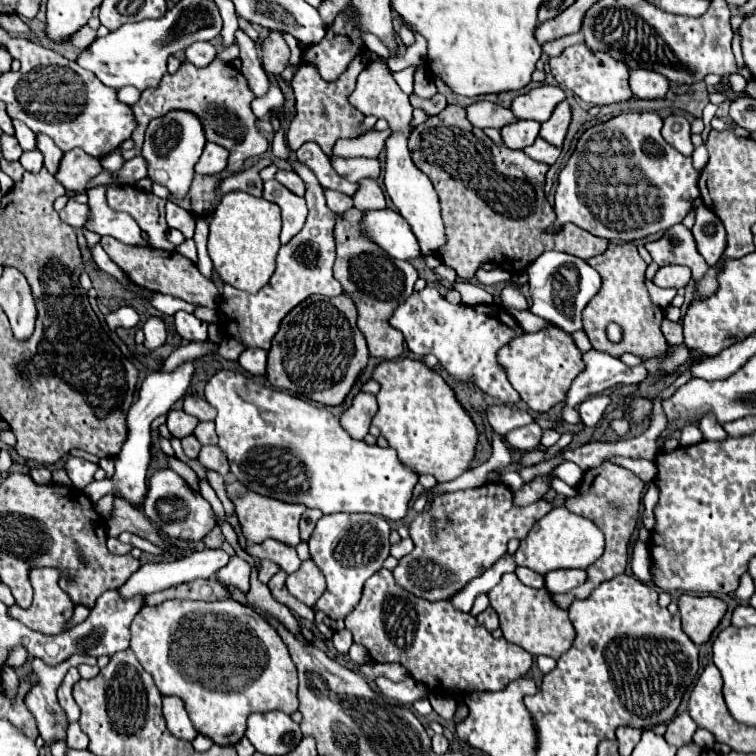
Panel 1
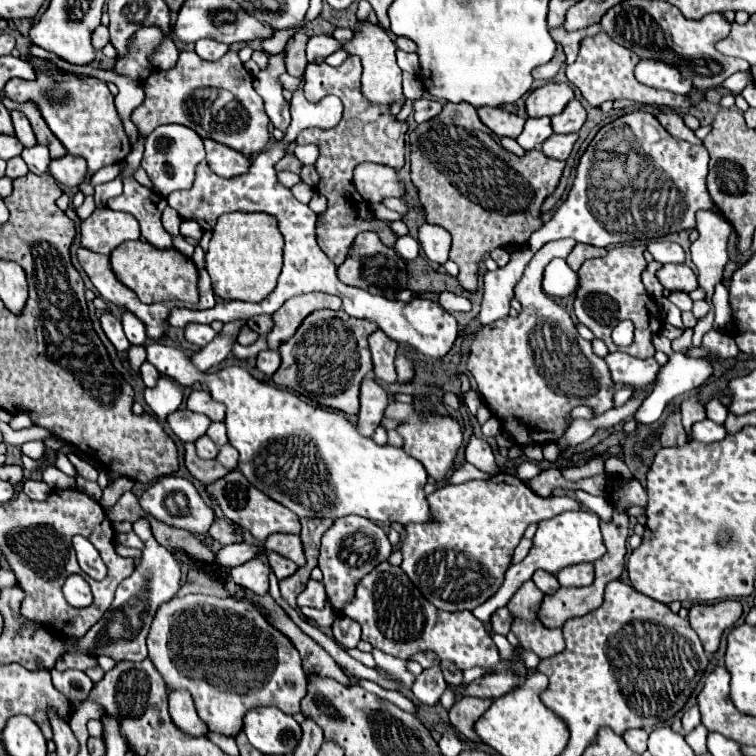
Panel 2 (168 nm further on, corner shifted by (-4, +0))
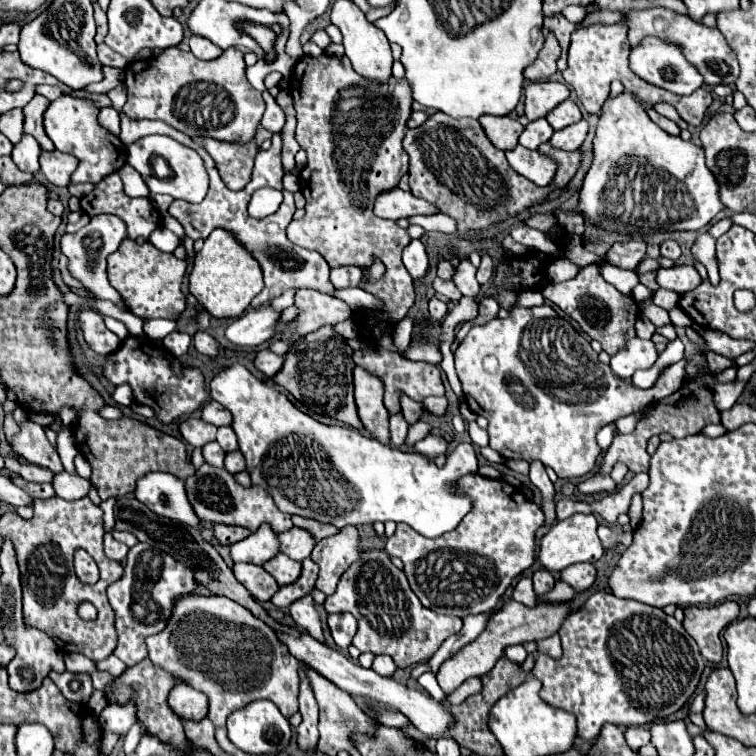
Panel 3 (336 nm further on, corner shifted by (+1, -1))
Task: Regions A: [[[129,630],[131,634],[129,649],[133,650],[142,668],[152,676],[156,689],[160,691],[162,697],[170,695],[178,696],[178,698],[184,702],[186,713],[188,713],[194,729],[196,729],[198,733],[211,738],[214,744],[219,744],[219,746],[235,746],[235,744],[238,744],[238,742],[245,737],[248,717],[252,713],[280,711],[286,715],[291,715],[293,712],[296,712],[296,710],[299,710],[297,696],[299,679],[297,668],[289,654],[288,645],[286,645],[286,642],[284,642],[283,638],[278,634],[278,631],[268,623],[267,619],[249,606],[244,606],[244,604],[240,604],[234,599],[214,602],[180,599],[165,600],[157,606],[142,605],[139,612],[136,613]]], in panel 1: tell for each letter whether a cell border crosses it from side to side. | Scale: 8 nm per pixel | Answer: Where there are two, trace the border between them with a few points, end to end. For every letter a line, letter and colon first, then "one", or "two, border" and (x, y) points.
A: one

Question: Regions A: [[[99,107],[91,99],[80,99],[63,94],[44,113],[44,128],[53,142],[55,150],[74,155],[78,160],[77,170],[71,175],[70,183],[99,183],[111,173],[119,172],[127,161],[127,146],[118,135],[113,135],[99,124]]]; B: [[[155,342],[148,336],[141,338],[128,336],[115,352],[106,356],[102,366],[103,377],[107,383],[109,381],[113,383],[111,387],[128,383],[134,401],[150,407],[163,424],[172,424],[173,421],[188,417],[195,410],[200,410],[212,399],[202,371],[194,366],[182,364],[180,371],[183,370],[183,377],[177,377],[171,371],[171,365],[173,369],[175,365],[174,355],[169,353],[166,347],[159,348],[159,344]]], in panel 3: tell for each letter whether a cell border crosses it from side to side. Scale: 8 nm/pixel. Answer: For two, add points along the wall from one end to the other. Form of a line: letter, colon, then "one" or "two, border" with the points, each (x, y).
A: one
B: one

